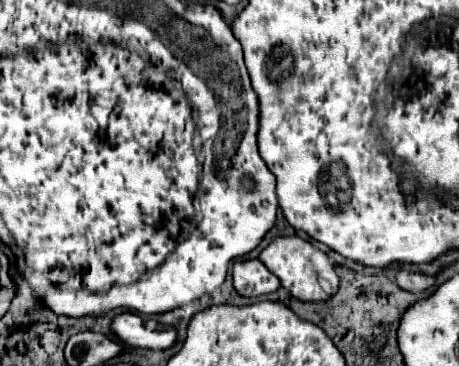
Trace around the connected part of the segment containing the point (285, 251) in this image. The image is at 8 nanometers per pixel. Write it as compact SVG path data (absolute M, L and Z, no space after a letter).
M276 237L260 253L260 261L280 279L282 287L300 301L328 301L340 289L340 277L330 265L326 253L300 237Z

